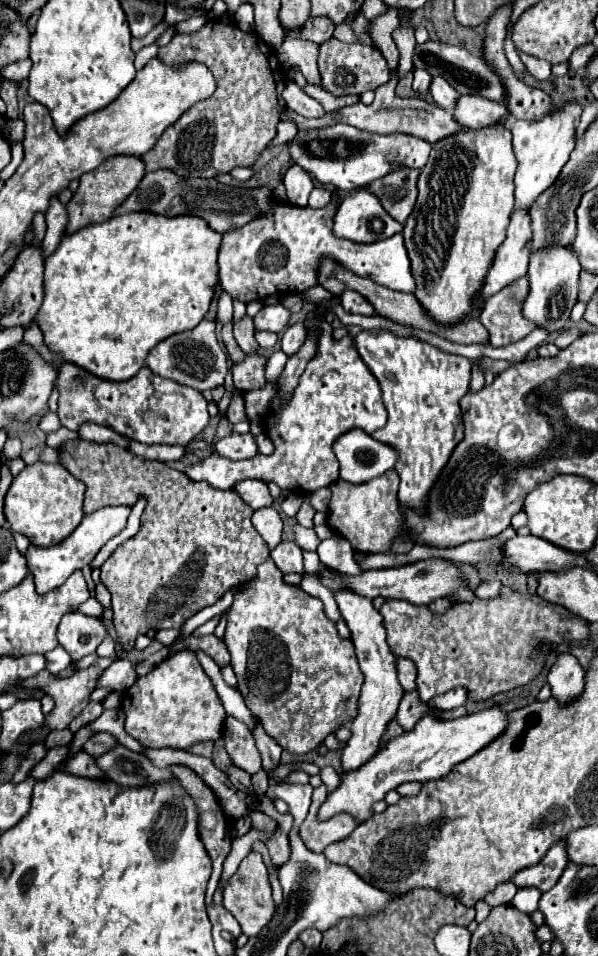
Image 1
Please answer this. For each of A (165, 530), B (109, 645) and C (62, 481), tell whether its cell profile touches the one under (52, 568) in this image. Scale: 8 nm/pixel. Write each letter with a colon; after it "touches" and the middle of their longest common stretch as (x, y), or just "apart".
A: touches (107, 505)
B: apart
C: touches (59, 541)

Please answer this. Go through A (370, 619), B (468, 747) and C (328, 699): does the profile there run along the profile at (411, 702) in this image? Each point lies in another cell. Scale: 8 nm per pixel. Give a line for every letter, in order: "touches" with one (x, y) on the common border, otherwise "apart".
A: touches (398, 704)
B: touches (420, 720)
C: apart

